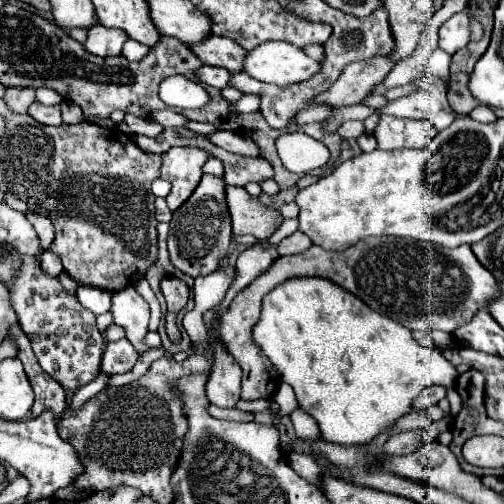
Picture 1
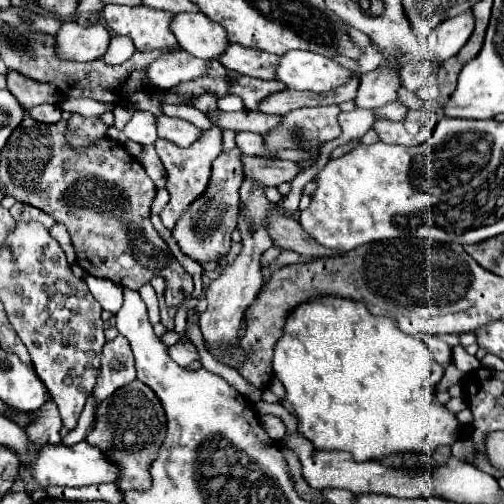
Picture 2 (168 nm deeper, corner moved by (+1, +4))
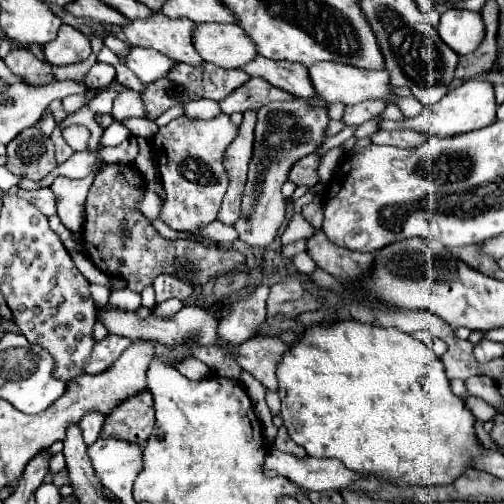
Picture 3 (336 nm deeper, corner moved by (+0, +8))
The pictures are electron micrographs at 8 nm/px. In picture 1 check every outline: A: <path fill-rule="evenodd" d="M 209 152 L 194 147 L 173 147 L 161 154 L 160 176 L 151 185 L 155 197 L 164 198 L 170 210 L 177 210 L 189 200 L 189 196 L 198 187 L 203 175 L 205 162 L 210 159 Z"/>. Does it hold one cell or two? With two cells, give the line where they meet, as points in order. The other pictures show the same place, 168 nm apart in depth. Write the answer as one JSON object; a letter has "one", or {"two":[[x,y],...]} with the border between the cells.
{"A":{"two":[[159,177],[165,179],[170,185],[170,192],[165,199]]}}

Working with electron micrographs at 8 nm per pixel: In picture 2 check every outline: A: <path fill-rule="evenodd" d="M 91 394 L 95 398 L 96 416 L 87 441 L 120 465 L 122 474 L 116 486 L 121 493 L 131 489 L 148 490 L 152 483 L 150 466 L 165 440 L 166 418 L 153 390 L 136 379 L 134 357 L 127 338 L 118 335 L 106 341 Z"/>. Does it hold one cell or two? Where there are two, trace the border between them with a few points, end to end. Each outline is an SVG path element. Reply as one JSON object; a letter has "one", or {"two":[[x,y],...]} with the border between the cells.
{"A":{"two":[[135,379],[118,388],[96,409]]}}

